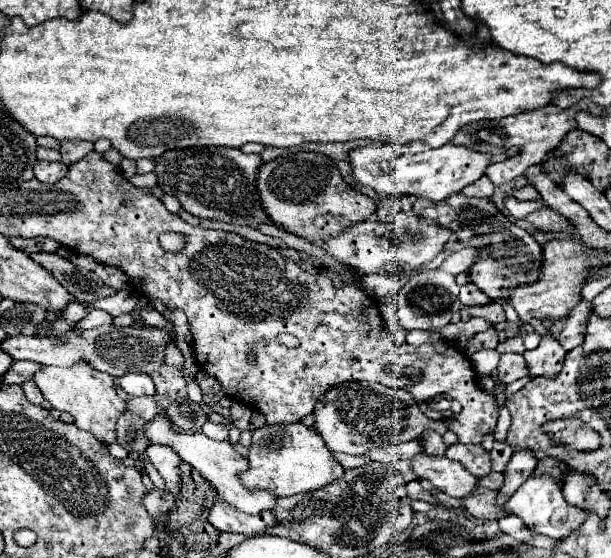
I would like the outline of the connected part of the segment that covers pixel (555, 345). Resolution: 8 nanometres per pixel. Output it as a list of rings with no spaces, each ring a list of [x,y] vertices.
[[[543,336],[535,350],[527,350],[523,356],[529,366],[529,376],[557,376],[563,368],[565,348],[551,336]]]

